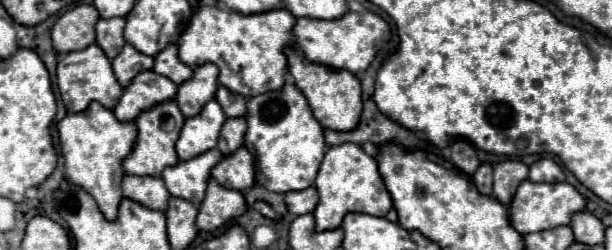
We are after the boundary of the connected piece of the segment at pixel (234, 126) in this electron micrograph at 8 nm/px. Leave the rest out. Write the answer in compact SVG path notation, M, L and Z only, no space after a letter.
M243 117L227 119L221 129L217 149L221 149L223 155L229 155L231 151L243 145L243 135L245 135L245 119Z

